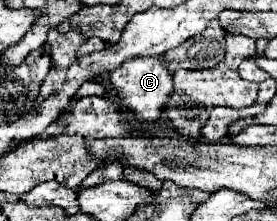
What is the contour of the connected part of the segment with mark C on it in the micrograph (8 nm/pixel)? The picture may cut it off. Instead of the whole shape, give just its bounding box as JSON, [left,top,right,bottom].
[109,56,173,122]

